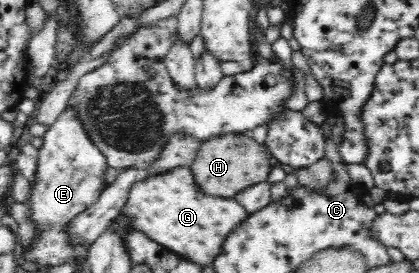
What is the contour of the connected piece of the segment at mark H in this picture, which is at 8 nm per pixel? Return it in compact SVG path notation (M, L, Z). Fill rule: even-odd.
M227 133L204 141L195 153L195 163L191 163L191 171L197 185L207 195L235 198L245 187L268 180L271 153L265 144L253 141L251 135Z

